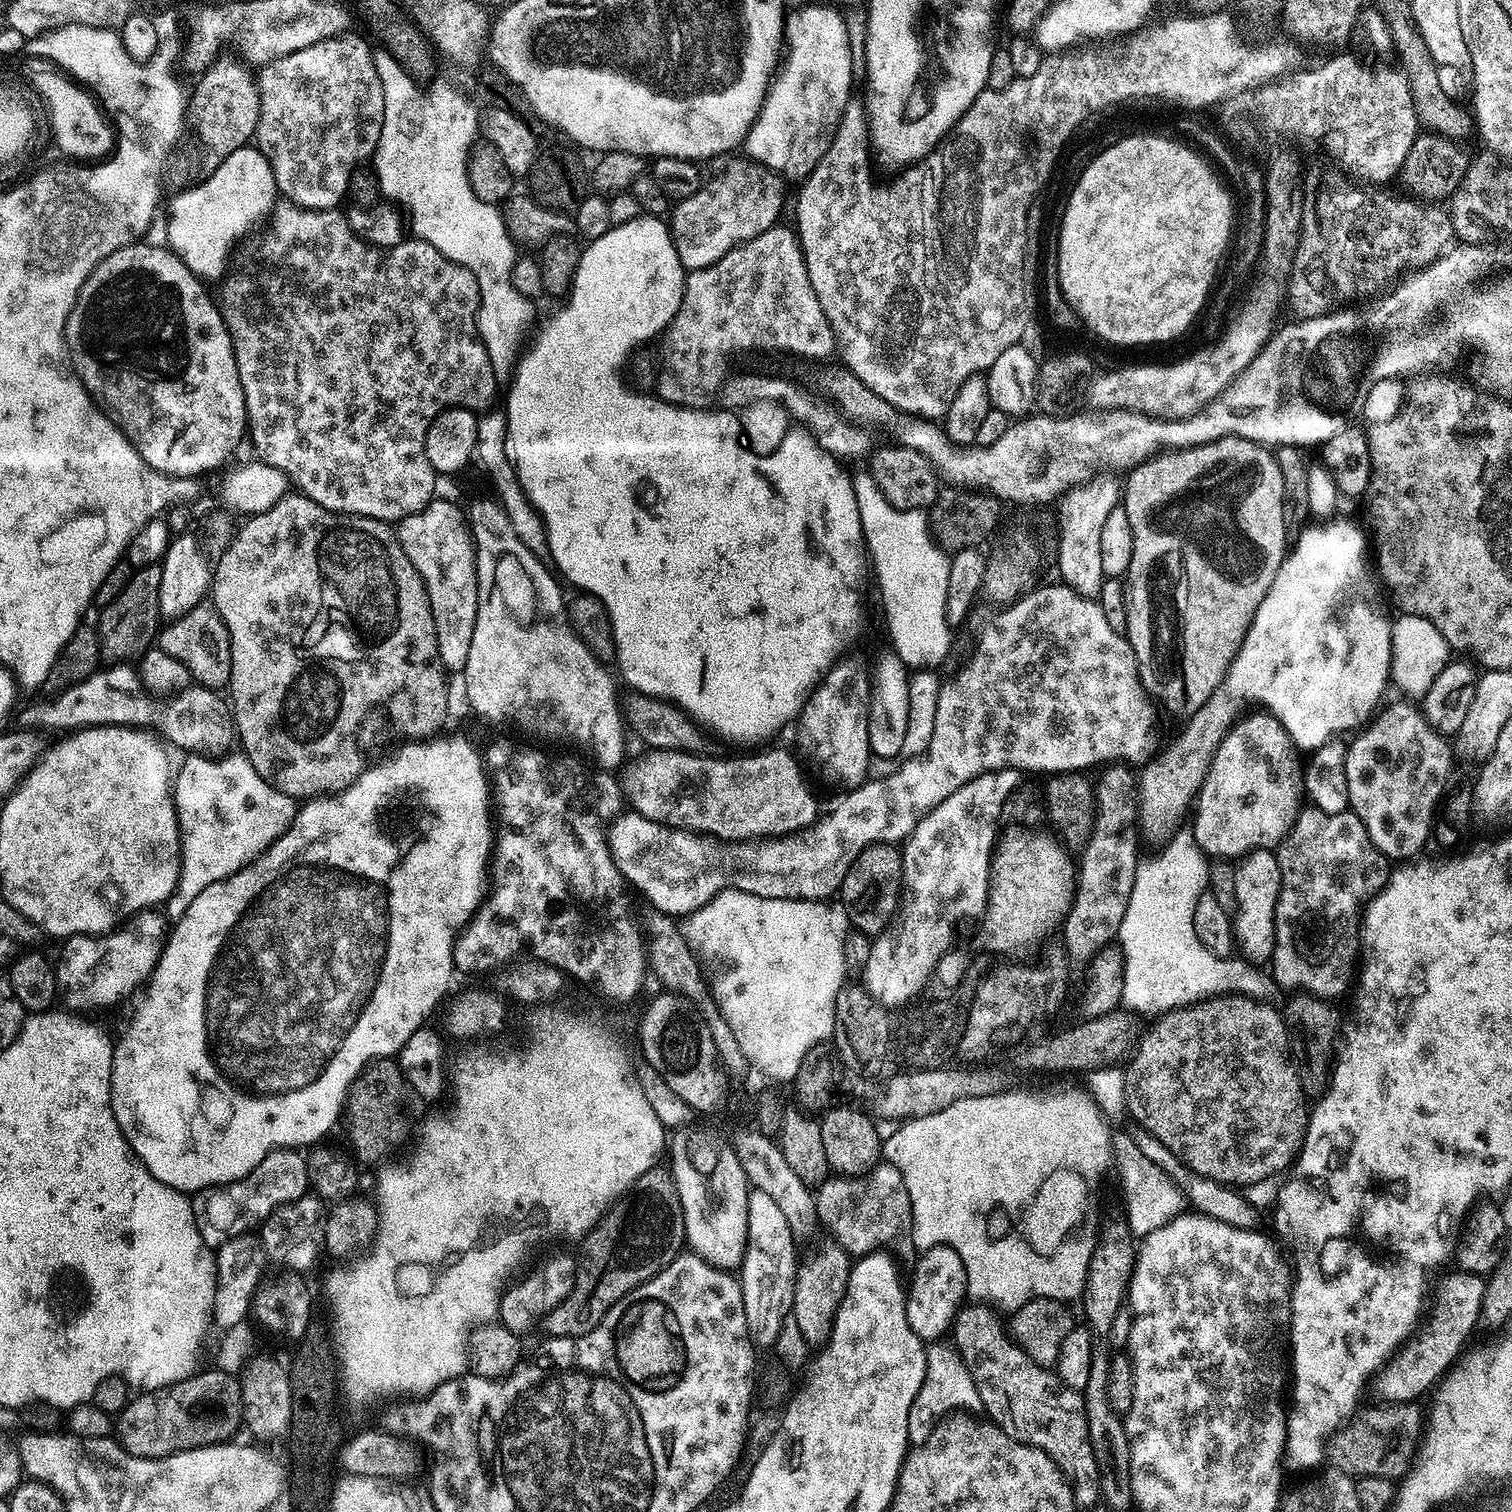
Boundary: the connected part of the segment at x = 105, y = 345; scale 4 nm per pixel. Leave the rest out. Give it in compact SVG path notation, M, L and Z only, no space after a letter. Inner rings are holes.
M133 242L127 244L125 248L119 248L114 254L110 254L105 260L102 260L97 268L93 270L86 278L86 282L81 286L80 291L76 293L76 305L70 310L70 314L66 318L64 323L64 347L66 349L67 359L70 361L70 367L73 372L76 373L76 377L84 383L84 388L89 394L92 395L92 399L95 400L96 405L100 408L100 411L105 416L109 416L111 420L116 424L117 430L131 442L134 446L134 450L138 450L138 454L141 458L150 465L154 470L158 470L162 474L167 476L190 476L193 478L199 477L199 472L212 472L219 464L224 464L232 456L232 451L240 444L240 439L245 439L246 429L248 426L248 415L246 414L246 402L244 401L244 395L242 394L242 382L238 378L238 366L236 365L236 359L234 358L234 350L232 349L232 339L228 333L228 327L224 325L224 315L220 313L217 301L208 297L208 292L203 288L201 277L195 276L190 269L180 260L179 256L175 252L169 250L167 247L161 246L161 248L155 248L152 244L144 244L145 242Z

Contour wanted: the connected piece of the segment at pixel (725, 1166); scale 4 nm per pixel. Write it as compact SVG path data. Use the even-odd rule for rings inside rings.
M690 1127L675 1131L668 1146L668 1158L672 1160L670 1171L682 1202L685 1241L689 1249L708 1264L731 1271L743 1263L748 1242L750 1185L731 1145L722 1144L714 1135L698 1129Z

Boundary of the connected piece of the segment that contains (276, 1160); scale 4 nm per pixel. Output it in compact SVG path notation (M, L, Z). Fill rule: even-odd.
M277 1148L266 1154L260 1165L242 1179L195 1193L191 1197L192 1209L205 1242L209 1246L219 1246L231 1236L251 1232L263 1225L264 1219L278 1206L305 1196L310 1188L310 1177L307 1159L300 1155L299 1151L290 1148Z

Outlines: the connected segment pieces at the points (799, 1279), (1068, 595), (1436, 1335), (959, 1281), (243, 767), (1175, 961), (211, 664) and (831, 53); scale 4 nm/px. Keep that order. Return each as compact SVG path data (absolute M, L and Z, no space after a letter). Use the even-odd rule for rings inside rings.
M839 1246L831 1247L822 1249L809 1264L801 1263L796 1273L796 1293L791 1314L797 1318L802 1337L812 1350L827 1345L831 1340L836 1315L844 1300L848 1289L848 1279L852 1273L853 1261L848 1253Z
M1062 582L1055 583L1048 584L1045 588L1034 589L1035 587L1033 587L1031 591L1021 596L1015 603L997 611L1000 613L993 618L992 624L985 626L984 633L981 634L980 641L977 642L976 649L973 650L972 657L968 660L968 665L949 684L947 681L941 687L938 710L934 714L934 734L930 738L930 746L923 758L907 759L904 762L905 765L890 776L884 776L881 780L869 779L867 782L858 785L857 788L845 791L841 795L844 797L833 806L832 813L829 816L821 815L812 827L775 838L753 838L739 842L725 842L707 834L689 832L687 828L671 828L669 824L659 824L635 810L621 811L606 828L608 848L612 851L616 869L620 872L621 877L631 887L633 884L638 891L642 892L649 902L656 907L653 909L657 913L673 918L687 917L688 913L698 910L703 904L710 902L716 897L716 893L724 888L741 888L744 892L758 894L762 898L778 898L779 900L828 900L839 893L842 878L846 878L846 870L850 870L854 858L858 858L858 854L863 848L871 844L899 845L904 842L915 830L915 826L919 823L921 817L927 815L943 799L950 797L950 794L954 794L959 787L965 786L966 783L978 778L979 775L990 771L997 772L1003 768L1019 768L1025 773L1048 772L1047 774L1055 774L1058 772L1080 772L1081 770L1088 770L1084 768L1094 767L1095 764L1104 766L1109 762L1127 762L1132 766L1147 764L1158 748L1158 745L1156 745L1157 705L1154 703L1153 697L1149 696L1142 686L1140 672L1136 668L1136 655L1128 644L1127 635L1123 632L1116 632L1114 626L1110 626L1110 622L1106 622L1099 603L1095 599L1080 596L1067 588Z
M1472 1270L1455 1271L1440 1280L1440 1289L1437 1290L1436 1301L1432 1304L1432 1321L1424 1329L1421 1327L1414 1338L1409 1339L1379 1369L1375 1380L1377 1379L1376 1392L1384 1399L1381 1401L1415 1401L1420 1398L1416 1396L1422 1395L1428 1387L1431 1389L1461 1359L1465 1351L1464 1343L1475 1330L1476 1319L1480 1320L1482 1316L1486 1280L1484 1276L1475 1276L1477 1273Z
M939 1244L923 1249L920 1256L906 1290L906 1320L921 1340L934 1342L941 1339L947 1329L951 1329L956 1313L967 1297L968 1279L962 1258L953 1247Z
M188 754L183 758L180 773L174 776L174 803L176 820L180 824L180 877L176 891L166 901L166 912L173 921L180 920L182 914L214 882L230 878L238 870L257 860L273 842L294 822L298 804L293 797L280 792L269 781L263 780L254 766L243 755L229 755L229 760L213 758L203 754Z
M1191 830L1177 831L1157 852L1160 853L1153 860L1145 864L1143 861L1137 867L1130 902L1122 918L1118 947L1124 954L1124 964L1132 964L1132 968L1124 968L1128 988L1136 988L1136 996L1128 996L1123 1005L1133 1013L1163 1014L1211 1000L1213 996L1236 993L1254 1000L1271 1001L1278 988L1267 971L1243 958L1216 956L1195 934L1195 904L1209 887L1210 867L1196 836ZM1136 952L1140 952L1140 956L1144 956L1144 952L1156 952L1156 960L1148 956L1148 964L1144 964L1144 960L1136 960Z
M205 602L194 606L186 614L167 623L158 632L158 646L170 658L178 658L186 670L190 670L193 681L201 688L213 690L227 689L232 683L232 639L224 619L211 603Z
M808 4L798 9L793 16L791 13L786 20L786 59L773 79L768 95L764 97L764 104L760 107L752 129L744 137L743 147L752 148L753 157L759 158L761 163L768 164L785 177L809 176L826 154L830 142L836 136L848 101L853 99L852 60L854 54L850 50L844 12L841 9L827 8L824 4Z

